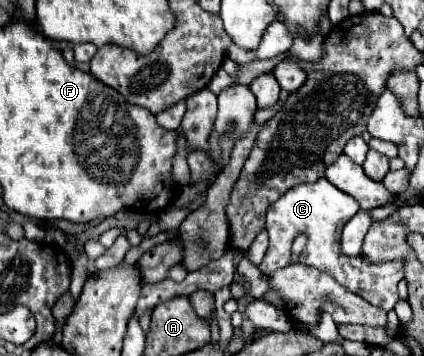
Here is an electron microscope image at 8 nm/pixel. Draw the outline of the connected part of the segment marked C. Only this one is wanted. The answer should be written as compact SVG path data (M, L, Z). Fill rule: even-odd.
M319 179L317 183L301 183L289 189L283 199L275 201L267 211L267 233L269 233L269 249L265 253L259 269L263 273L271 273L279 267L291 265L291 245L293 239L301 233L307 235L307 243L297 263L315 267L319 271L327 271L333 275L343 287L361 295L367 303L391 311L397 303L397 285L404 278L404 265L400 261L385 262L381 265L365 263L361 257L349 257L341 251L341 231L345 223L357 215L359 203L351 199L347 193L337 191L327 179Z

